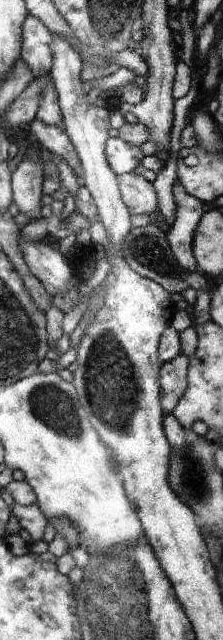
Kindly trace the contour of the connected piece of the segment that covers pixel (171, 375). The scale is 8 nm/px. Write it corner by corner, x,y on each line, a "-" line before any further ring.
185,354
172,359
172,362
162,363
159,383
162,385
162,409
164,414
173,414
187,391
187,370
191,358

